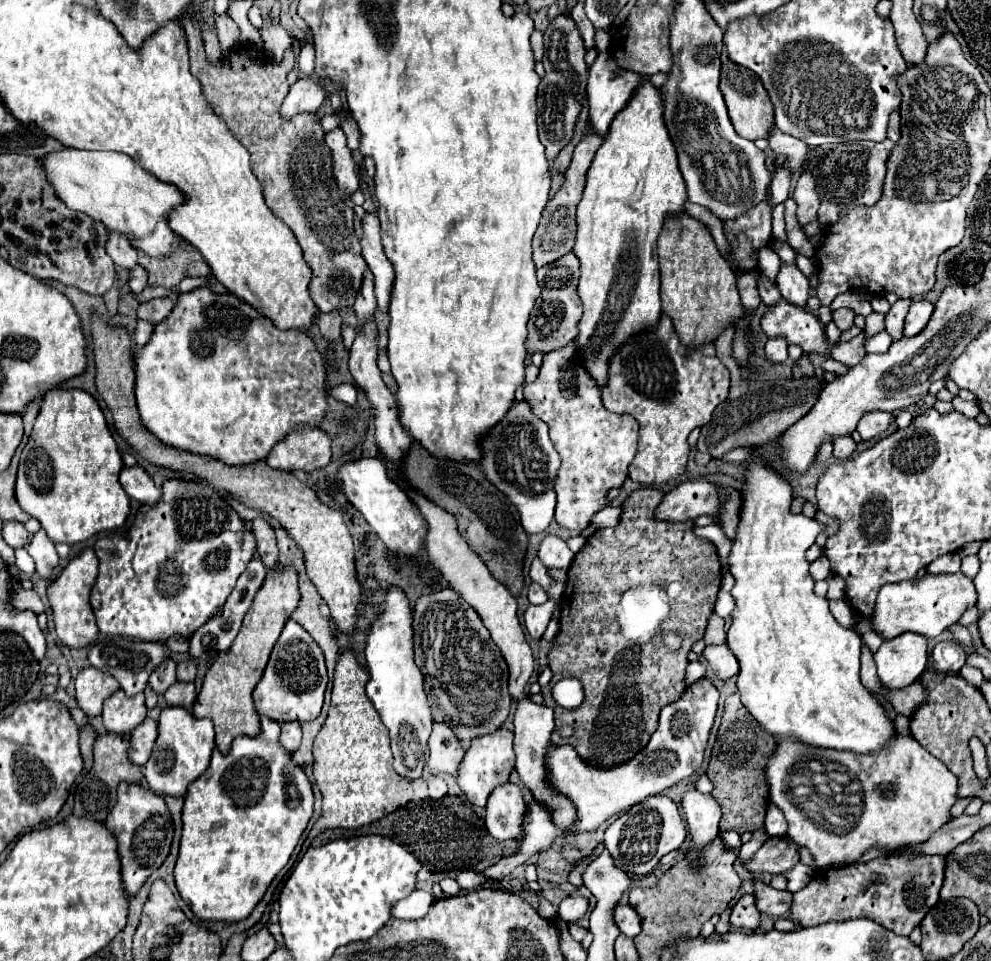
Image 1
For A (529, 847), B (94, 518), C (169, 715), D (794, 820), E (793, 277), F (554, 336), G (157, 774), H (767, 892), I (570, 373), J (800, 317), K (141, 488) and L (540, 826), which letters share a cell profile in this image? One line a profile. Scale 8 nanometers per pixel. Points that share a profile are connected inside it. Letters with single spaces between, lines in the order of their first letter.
A L
B
C G
D
E
F
H
I
J
K

